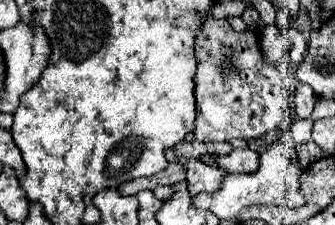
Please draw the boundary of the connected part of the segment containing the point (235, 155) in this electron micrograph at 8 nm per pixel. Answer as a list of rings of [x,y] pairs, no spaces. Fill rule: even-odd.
[[[245,148],[245,150],[233,150],[227,156],[215,158],[217,166],[223,168],[229,174],[253,174],[259,168],[259,154]]]

